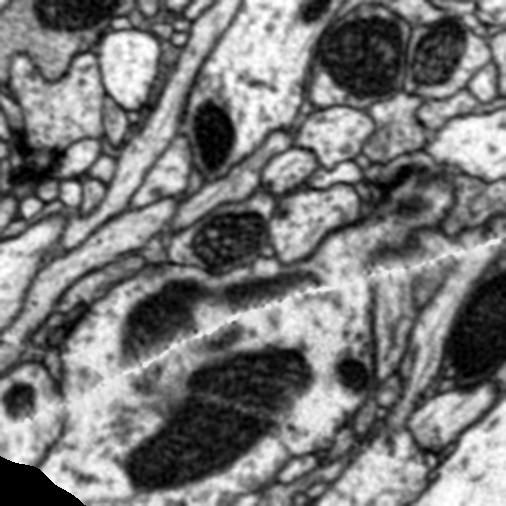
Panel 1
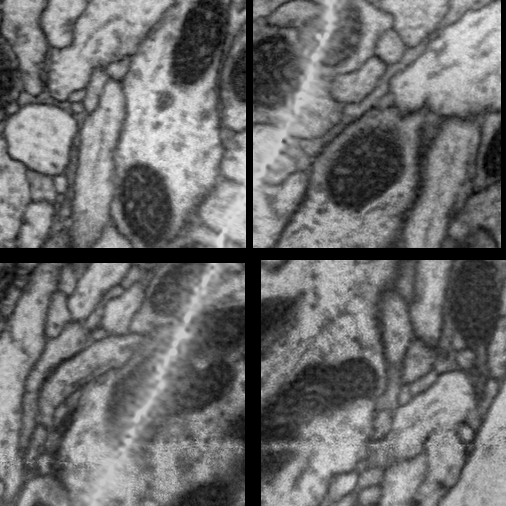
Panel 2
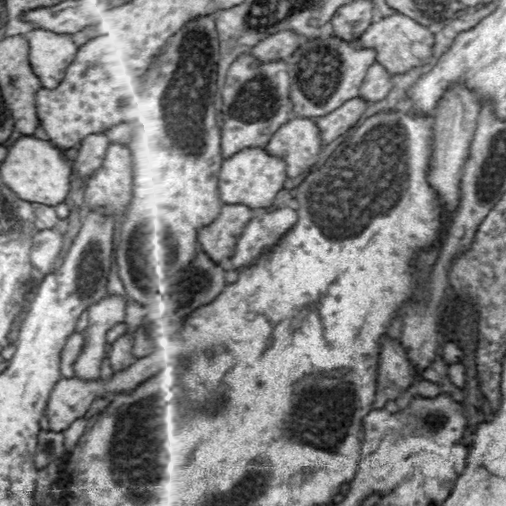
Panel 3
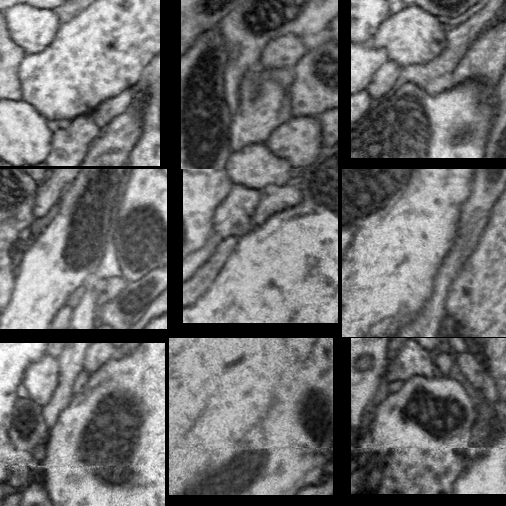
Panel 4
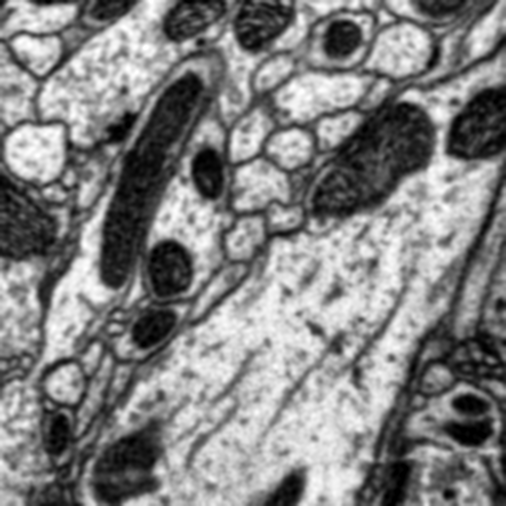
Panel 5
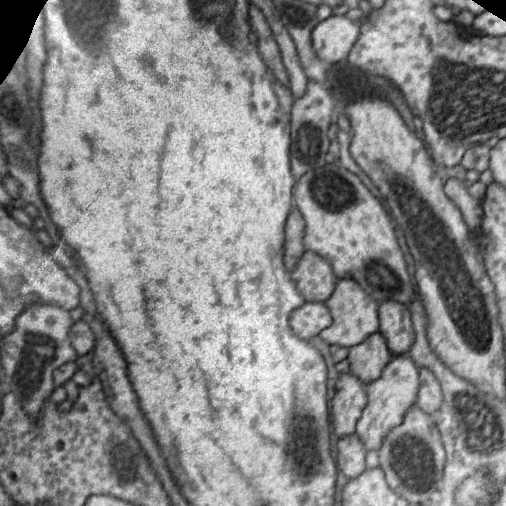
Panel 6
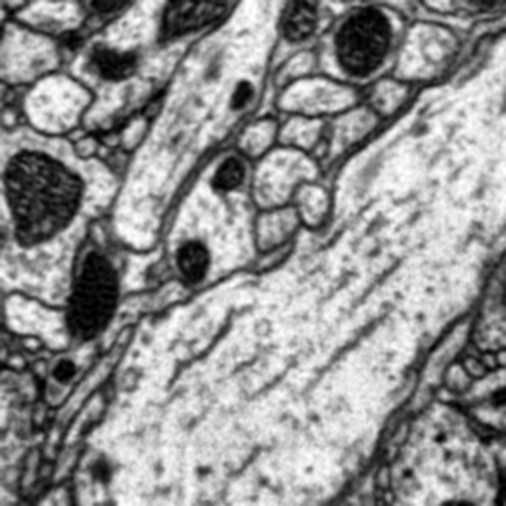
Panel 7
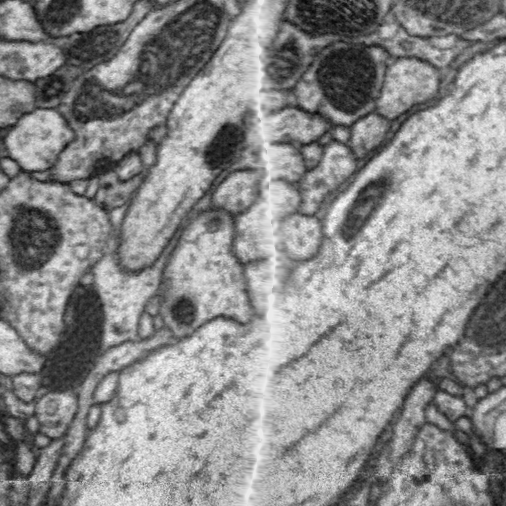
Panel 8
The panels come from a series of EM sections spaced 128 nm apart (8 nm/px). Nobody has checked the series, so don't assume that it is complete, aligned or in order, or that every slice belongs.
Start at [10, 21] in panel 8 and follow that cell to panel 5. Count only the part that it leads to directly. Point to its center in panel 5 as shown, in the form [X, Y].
[20, 15]

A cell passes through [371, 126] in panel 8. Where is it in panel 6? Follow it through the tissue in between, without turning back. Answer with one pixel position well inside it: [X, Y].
[350, 456]

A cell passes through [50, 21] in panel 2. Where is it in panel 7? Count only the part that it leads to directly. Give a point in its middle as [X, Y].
[54, 16]

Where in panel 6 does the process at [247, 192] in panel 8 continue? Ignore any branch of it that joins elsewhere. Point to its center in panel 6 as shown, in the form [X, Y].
[395, 328]

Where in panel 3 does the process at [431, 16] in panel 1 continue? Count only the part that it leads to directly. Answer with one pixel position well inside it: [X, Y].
[281, 46]

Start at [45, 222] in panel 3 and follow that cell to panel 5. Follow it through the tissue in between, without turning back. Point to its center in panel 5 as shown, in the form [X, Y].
[55, 193]

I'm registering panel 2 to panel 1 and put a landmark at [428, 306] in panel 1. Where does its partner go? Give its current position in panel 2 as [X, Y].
[413, 290]

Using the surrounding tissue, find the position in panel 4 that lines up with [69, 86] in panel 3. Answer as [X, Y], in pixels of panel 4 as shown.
[59, 54]

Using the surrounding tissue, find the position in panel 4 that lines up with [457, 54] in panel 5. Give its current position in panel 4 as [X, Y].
[460, 48]

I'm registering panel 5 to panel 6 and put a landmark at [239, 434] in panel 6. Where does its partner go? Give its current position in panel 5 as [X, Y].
[418, 202]

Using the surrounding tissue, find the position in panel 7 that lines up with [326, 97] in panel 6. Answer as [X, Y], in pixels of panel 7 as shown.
[117, 308]

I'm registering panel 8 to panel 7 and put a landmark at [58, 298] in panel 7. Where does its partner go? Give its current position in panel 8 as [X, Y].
[47, 338]

